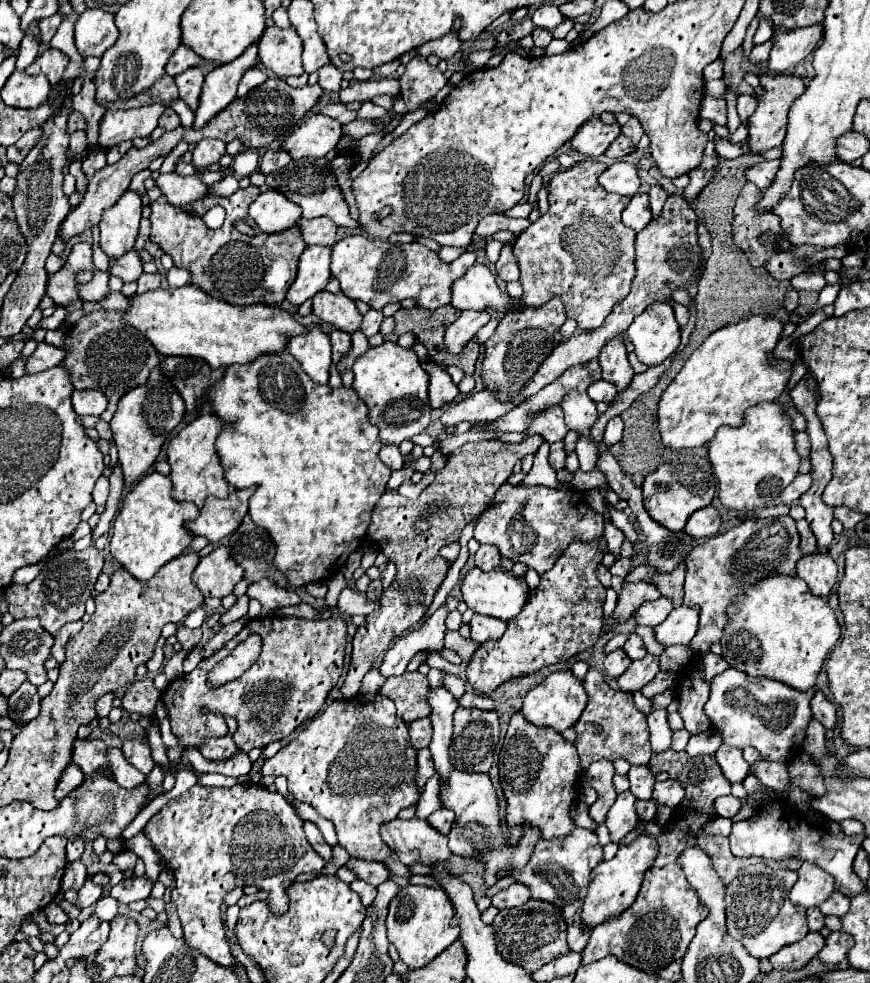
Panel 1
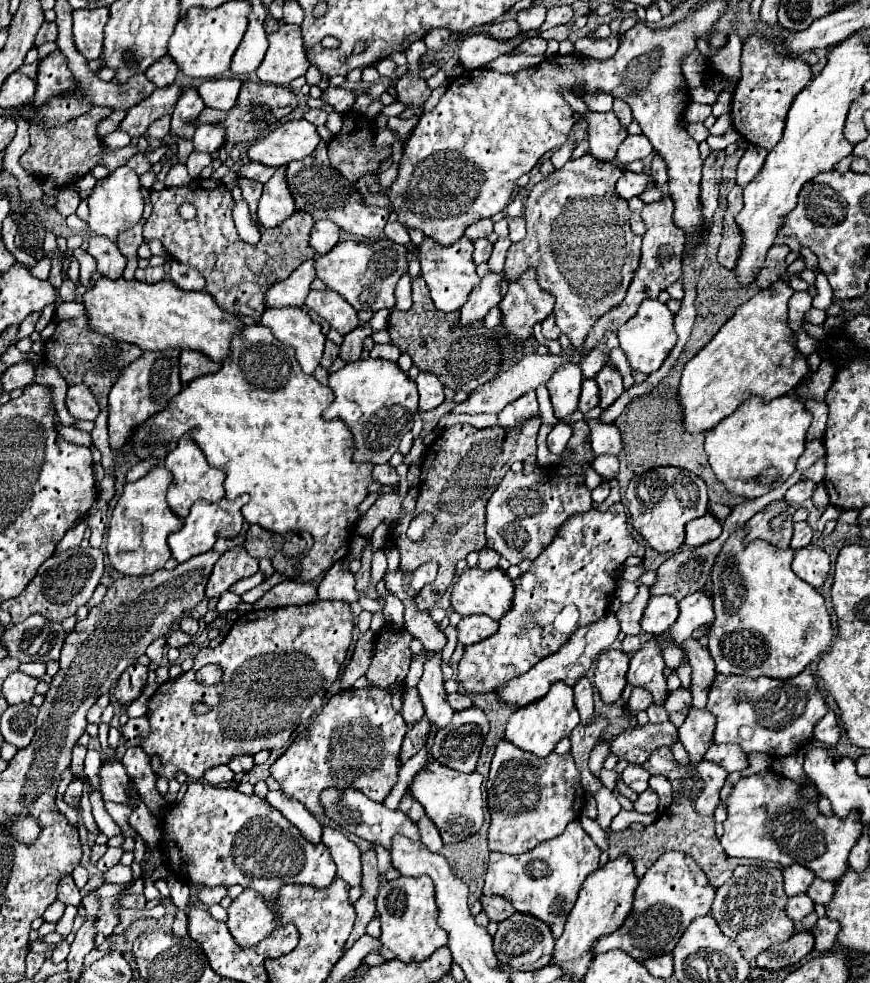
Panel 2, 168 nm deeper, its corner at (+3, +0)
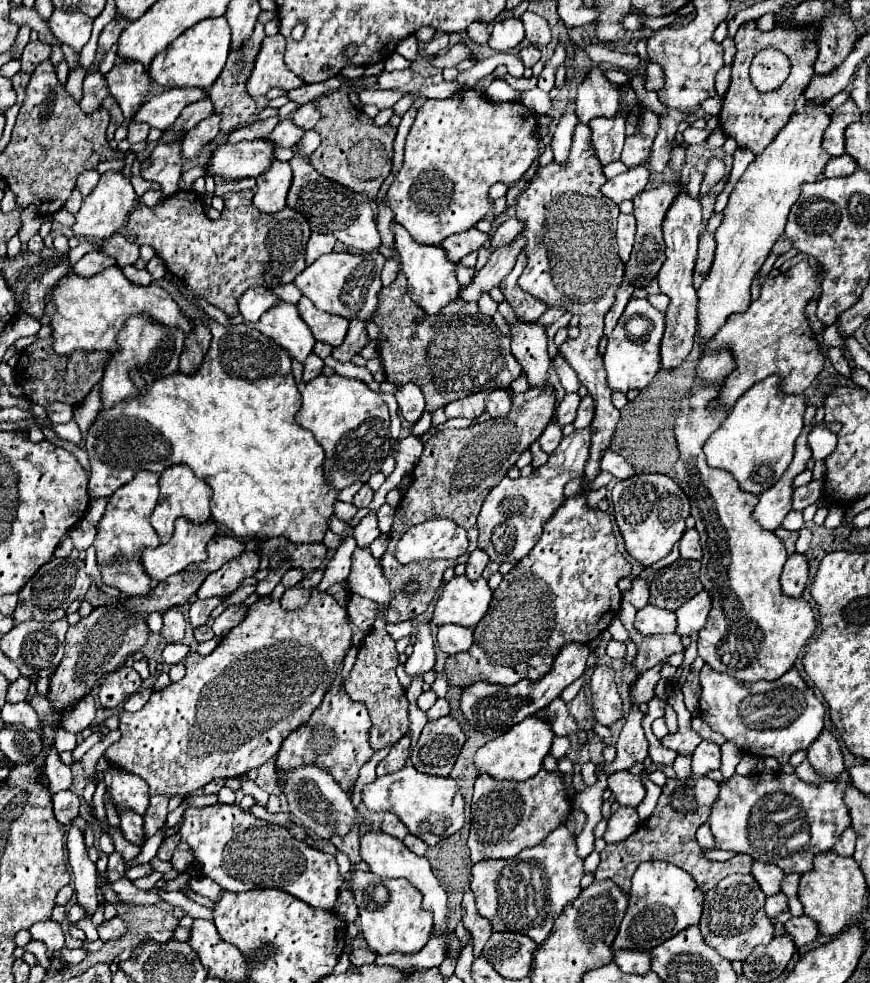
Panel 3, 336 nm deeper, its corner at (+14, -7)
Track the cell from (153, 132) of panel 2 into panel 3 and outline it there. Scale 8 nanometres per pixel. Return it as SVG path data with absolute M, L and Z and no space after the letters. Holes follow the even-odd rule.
M130 121L130 123L128 123L128 135L126 135L126 141L130 141L130 143L146 141L148 131L150 131L150 125L140 123L140 121Z

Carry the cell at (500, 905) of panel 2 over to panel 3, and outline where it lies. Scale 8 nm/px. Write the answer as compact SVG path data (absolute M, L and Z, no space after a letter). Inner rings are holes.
M466 889L464 899L462 899L462 923L472 933L472 939L474 939L474 943L472 943L474 945L474 957L478 957L482 953L484 943L492 935L492 929L490 929L490 921L478 915L476 905L474 905L474 893L470 889Z

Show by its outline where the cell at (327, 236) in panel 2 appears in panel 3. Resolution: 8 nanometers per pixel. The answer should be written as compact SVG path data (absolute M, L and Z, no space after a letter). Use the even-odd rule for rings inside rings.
M312 233L310 235L310 241L306 245L306 263L314 263L320 255L324 253L330 253L334 249L334 243L336 243L336 237L332 235L322 235L322 233Z

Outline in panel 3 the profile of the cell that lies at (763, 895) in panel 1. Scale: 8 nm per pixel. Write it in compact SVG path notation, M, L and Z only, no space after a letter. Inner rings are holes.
M730 875L704 897L700 931L706 945L714 947L728 961L744 961L756 945L766 945L774 937L774 925L764 913L766 895L758 889L752 875Z

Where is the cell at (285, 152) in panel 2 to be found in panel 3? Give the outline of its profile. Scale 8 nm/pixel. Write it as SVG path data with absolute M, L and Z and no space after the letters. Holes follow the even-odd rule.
M264 139L224 143L212 151L210 161L204 167L206 175L218 175L222 179L246 179L258 177L270 167L274 145Z

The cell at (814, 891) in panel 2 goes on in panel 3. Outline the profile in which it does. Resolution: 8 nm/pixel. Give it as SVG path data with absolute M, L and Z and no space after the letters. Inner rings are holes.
M790 873L790 875L784 877L784 881L782 881L782 893L784 893L786 897L796 897L798 879L800 879L800 875L796 875L796 873Z

